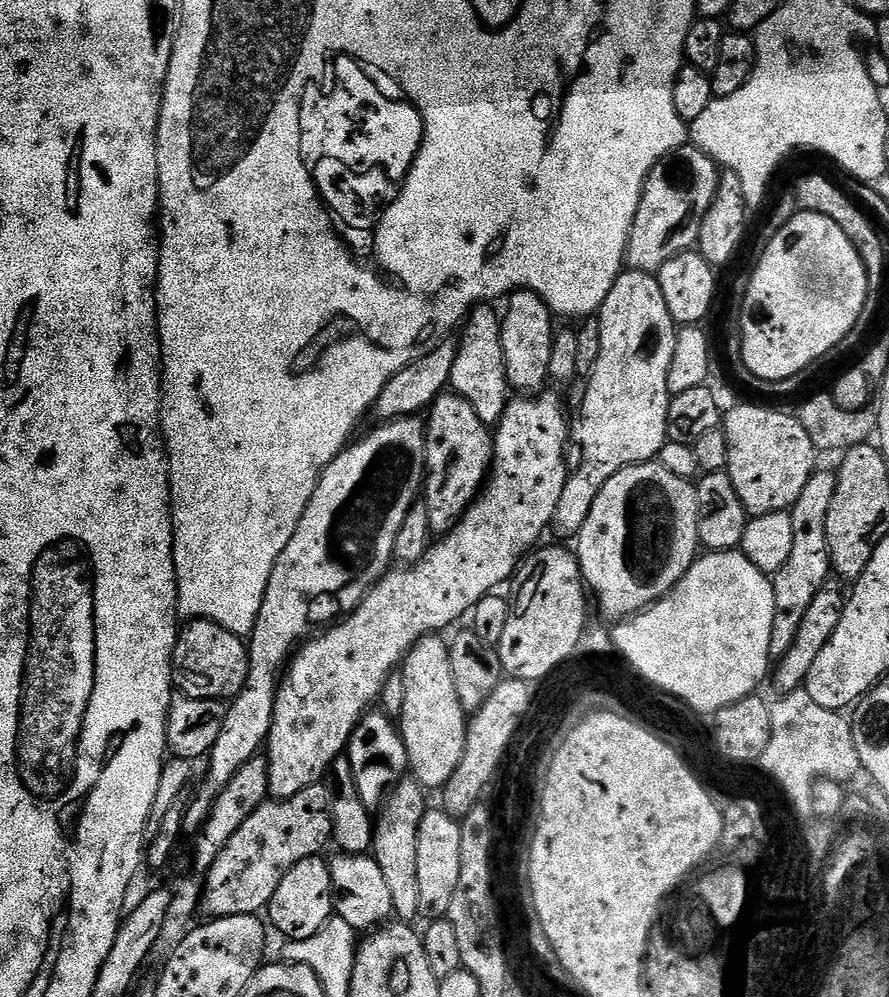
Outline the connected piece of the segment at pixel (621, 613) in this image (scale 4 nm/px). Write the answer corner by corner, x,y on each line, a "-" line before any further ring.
659,462
635,464
614,474
602,486
590,506
590,514
574,540
580,562
580,574
587,591
596,595
596,604
604,616
619,622
644,611
668,594
690,570
701,551
698,538
698,498
691,483
678,474
670,474

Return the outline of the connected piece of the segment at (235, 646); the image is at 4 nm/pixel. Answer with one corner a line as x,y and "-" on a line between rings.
189,619
188,624
176,633
176,645
172,651
172,682
183,695
190,698
206,698
207,700
231,701
246,686
248,673
248,650
245,641
235,636
230,630
218,626
209,620

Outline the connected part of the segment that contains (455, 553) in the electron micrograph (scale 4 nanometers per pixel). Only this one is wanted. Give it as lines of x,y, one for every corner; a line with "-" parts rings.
549,390
541,391
539,394
533,395
531,398
520,398
524,400
509,399
508,404
504,407
504,413
500,419
500,423
495,425
494,439
492,442
492,467
490,475
487,477
486,483
483,485
482,491
477,495
476,499
468,505
468,509
464,515
439,537
437,542
429,543
428,548
424,551
416,564
400,566
395,570
389,570
384,576
376,581
368,590
367,596
354,609
353,612
347,613
343,617
344,620
333,623
327,629
325,636
317,635
315,638
309,639
307,642
299,645
298,651
293,655
290,663
286,668
286,675
281,679
276,689
276,701
274,702
272,725
270,726
270,734
266,741
266,755
268,758
268,794
271,799
285,800
286,798
294,798
294,794
298,794
302,790
306,790
306,786
314,786
321,783
327,777
328,768
334,762
334,758
345,755
348,747
348,739
354,730
354,726
358,726
358,722
364,717
365,712
369,711
379,701
380,691
386,682
389,674
397,671
401,667
402,661
423,636
439,633
440,628
448,628
455,622
459,616
467,617
471,613
472,608
480,601
483,596
495,593
496,588
503,580
508,580
519,569
523,559
529,552
537,547
539,538
543,532
549,531
552,519
554,518
554,510
558,510
558,498
562,498
562,490
566,486
570,475
569,465
564,465
564,451
568,448
568,416
564,413
564,404

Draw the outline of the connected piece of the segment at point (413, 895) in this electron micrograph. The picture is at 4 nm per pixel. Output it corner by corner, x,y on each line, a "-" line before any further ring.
401,780
385,796
383,804
378,809
380,817
375,817
372,829
370,854
378,862
378,870
382,870
386,886
390,890
393,913
404,922
415,921
415,916
421,915
422,912
418,894
418,830
426,811
424,796
425,789
415,780

